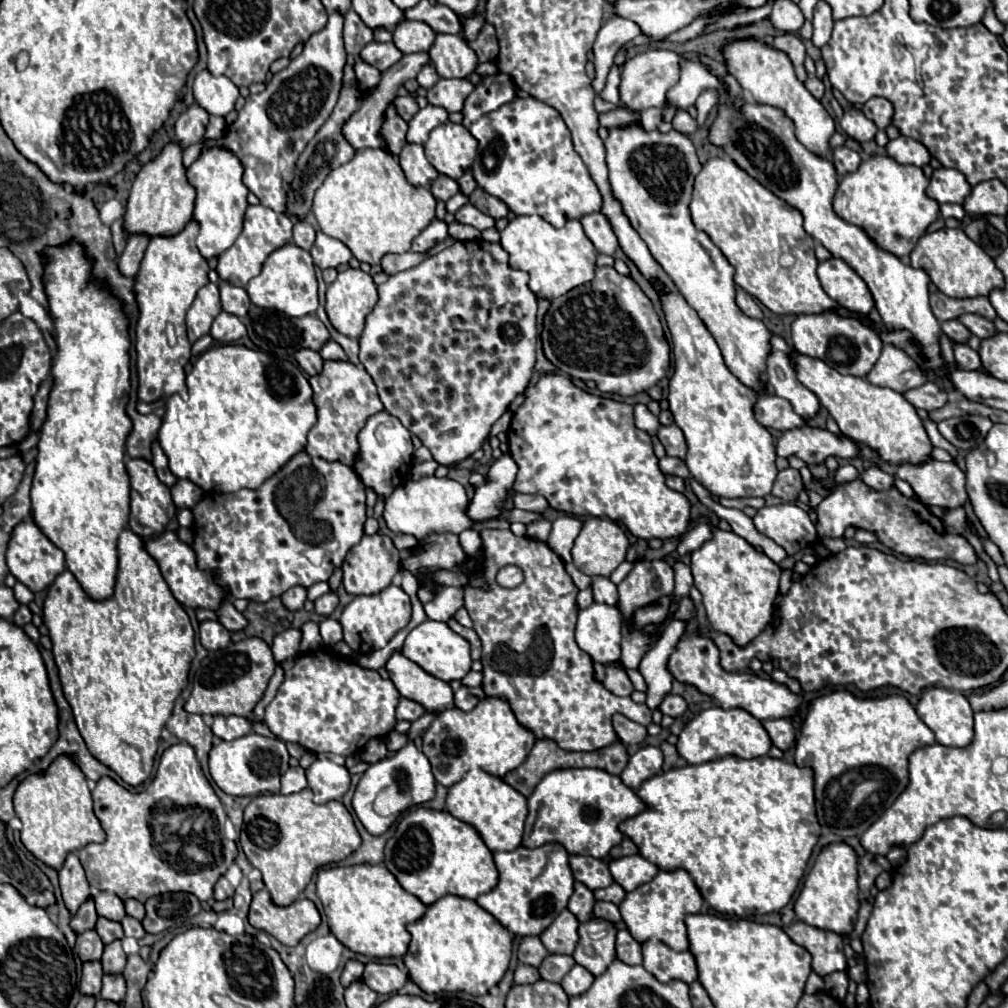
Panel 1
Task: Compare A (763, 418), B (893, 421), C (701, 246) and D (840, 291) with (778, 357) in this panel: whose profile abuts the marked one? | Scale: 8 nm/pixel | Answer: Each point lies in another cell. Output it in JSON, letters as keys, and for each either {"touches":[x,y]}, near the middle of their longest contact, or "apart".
{"A":{"touches":[790,404]},"B":{"touches":[800,381]},"C":{"touches":[766,364]},"D":"apart"}

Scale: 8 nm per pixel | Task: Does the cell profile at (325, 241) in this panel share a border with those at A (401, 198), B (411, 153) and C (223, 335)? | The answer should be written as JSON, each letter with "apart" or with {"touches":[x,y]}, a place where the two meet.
{"A":{"touches":[334,237]},"B":"apart","C":"apart"}

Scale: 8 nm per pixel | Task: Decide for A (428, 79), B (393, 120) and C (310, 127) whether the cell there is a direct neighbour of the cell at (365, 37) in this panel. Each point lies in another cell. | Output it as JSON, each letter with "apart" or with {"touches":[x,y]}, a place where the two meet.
{"A":"apart","B":"apart","C":{"touches":[342,36]}}

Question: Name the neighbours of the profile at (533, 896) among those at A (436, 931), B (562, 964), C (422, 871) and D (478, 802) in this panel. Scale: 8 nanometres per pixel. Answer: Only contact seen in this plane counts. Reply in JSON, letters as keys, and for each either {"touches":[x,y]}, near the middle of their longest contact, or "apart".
{"A":{"touches":[494,919]},"B":"apart","C":{"touches":[497,878]},"D":{"touches":[507,851]}}

